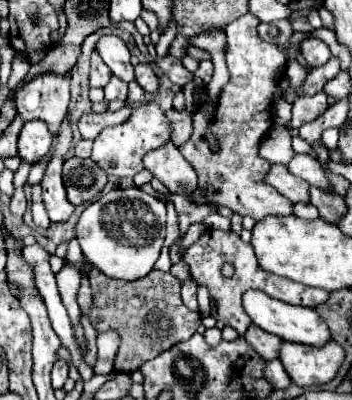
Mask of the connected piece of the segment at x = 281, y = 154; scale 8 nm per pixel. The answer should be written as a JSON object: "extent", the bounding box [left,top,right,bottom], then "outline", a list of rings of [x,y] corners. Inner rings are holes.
{"extent":[260,125,296,163],"outline":[[[274,125],[272,131],[262,139],[260,157],[268,159],[270,163],[288,163],[296,153],[292,149],[292,135],[286,125]]]}

